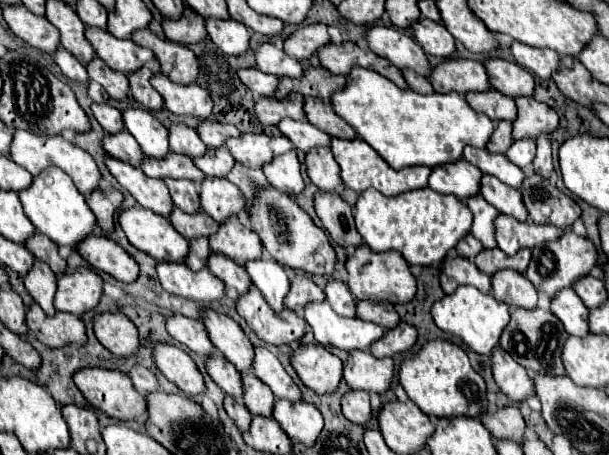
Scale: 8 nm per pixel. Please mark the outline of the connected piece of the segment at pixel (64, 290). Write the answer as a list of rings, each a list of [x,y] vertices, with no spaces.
[[[81,266],[57,278],[57,292],[53,298],[53,306],[61,312],[81,316],[83,312],[93,310],[99,304],[101,294],[103,294],[101,276],[95,270]]]

